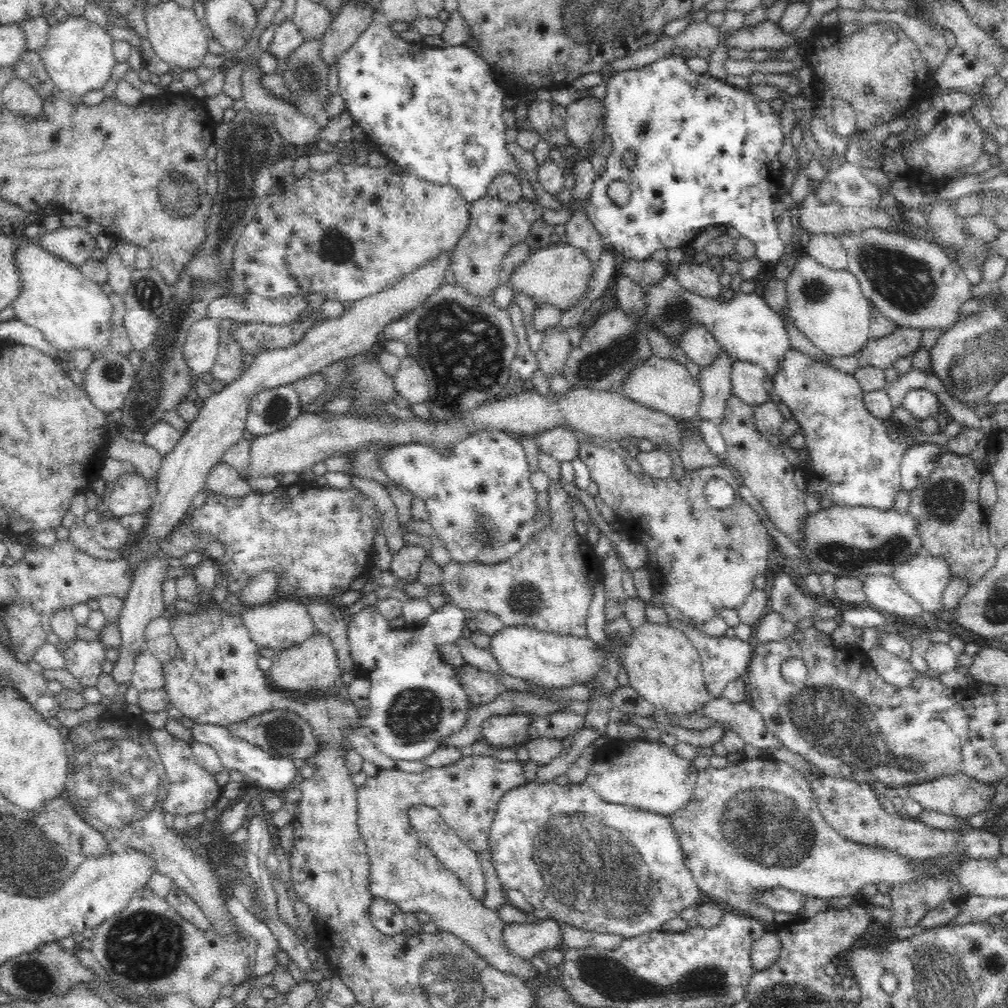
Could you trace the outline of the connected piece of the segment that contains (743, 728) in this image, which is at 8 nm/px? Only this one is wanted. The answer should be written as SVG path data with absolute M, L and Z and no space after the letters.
M722 696L712 699L702 709L702 715L707 715L712 721L726 722L731 726L731 733L738 734L745 743L752 744L763 753L768 748L785 747L775 733L767 728L763 716L752 708L748 700L736 704Z

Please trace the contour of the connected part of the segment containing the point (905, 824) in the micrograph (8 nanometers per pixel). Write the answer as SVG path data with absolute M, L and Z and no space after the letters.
M822 772L819 773L822 774L819 777L810 776L807 778L806 774L804 776L814 789L823 816L826 817L827 823L845 839L858 843L860 846L866 846L871 850L888 850L888 852L897 854L899 858L908 859L908 862L926 861L929 857L937 856L940 853L951 853L952 851L956 851L956 853L964 851L966 855L970 855L970 858L976 859L996 860L1002 855L999 835L988 831L986 828L960 830L959 832L958 830L934 829L918 818L908 817L904 813L893 811L889 806L880 805L878 799L876 799L874 787L870 784L846 780L842 776L826 776Z

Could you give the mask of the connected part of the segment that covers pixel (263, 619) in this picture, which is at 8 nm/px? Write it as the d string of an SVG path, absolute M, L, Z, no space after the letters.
M278 600L278 602L260 601L260 606L242 612L241 622L248 628L252 640L259 648L272 648L280 651L296 645L316 630L308 609L301 600Z

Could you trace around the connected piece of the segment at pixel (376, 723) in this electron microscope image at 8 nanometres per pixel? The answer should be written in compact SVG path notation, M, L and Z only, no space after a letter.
M452 602L432 611L418 630L395 629L375 605L364 606L354 613L347 624L349 655L359 674L370 681L369 706L364 734L380 752L396 760L422 760L440 747L445 736L460 732L472 707L468 692L461 686L455 669L442 659L442 646L453 645L462 636L465 610Z

